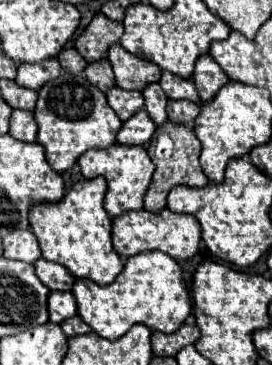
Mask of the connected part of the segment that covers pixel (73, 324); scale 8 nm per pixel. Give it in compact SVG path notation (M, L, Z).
M72 316L72 318L64 320L64 322L60 324L60 328L62 328L64 334L68 334L68 336L76 336L76 334L88 334L88 332L92 332L92 328L90 328L80 316Z

